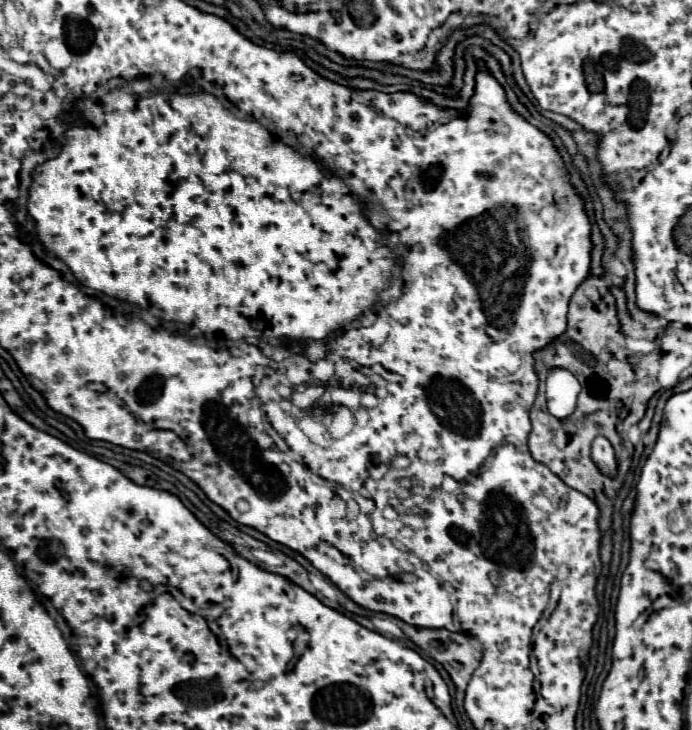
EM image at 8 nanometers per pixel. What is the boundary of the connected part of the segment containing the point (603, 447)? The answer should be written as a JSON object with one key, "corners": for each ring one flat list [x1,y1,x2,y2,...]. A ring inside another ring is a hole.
{"corners":[[597,436,591,445,591,459,605,475,616,475,617,462,614,449,606,437]]}

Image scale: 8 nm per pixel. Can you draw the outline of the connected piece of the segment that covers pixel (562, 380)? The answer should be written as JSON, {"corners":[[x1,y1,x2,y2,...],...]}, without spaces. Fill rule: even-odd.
{"corners":[[553,367,547,375,549,413,555,417,571,415,576,408,579,391,581,391,581,385,573,377,571,371,561,369,561,367]]}

